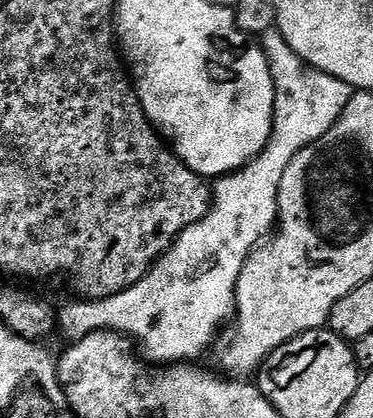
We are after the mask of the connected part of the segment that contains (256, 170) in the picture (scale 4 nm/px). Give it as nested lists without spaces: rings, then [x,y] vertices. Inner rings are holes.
[[[276,27],[264,32],[259,43],[271,66],[271,78],[275,86],[273,129],[267,146],[247,166],[237,172],[229,172],[226,176],[218,176],[212,181],[211,203],[207,215],[179,233],[171,247],[154,262],[143,279],[135,282],[135,286],[102,300],[78,299],[78,304],[69,304],[59,312],[59,332],[61,328],[66,341],[82,340],[92,332],[119,332],[130,341],[138,340],[145,347],[146,354],[153,359],[150,361],[168,366],[174,362],[189,362],[197,358],[193,356],[199,355],[209,343],[214,343],[213,335],[216,334],[217,327],[228,316],[230,319],[234,315],[239,270],[243,268],[243,262],[250,252],[274,231],[277,223],[277,187],[283,178],[283,170],[287,170],[291,158],[295,158],[298,150],[323,138],[323,134],[327,134],[327,130],[335,126],[339,114],[343,114],[354,93],[347,82],[299,58],[299,54],[295,54],[295,50],[287,46],[283,34]]]

